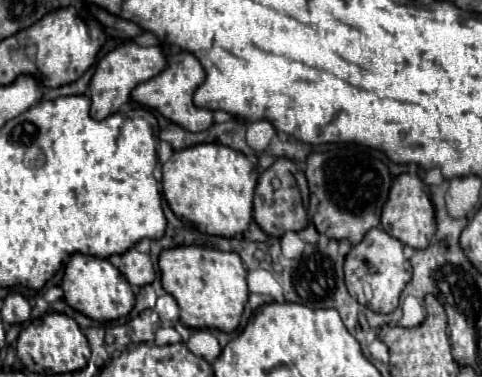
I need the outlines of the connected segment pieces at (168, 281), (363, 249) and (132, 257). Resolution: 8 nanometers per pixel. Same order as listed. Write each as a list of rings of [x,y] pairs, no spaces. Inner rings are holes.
[[[198,245],[174,247],[160,253],[158,265],[162,273],[162,287],[166,293],[174,295],[180,307],[180,321],[186,327],[214,327],[224,333],[232,333],[238,327],[248,301],[246,269],[238,253]]]
[[[374,227],[346,255],[344,273],[346,273],[346,287],[358,303],[370,307],[376,313],[392,313],[398,305],[402,289],[412,279],[412,265],[402,253],[402,243],[390,237],[384,229]]]
[[[136,247],[128,249],[124,255],[122,255],[122,265],[120,265],[120,271],[122,275],[126,277],[126,281],[130,285],[148,285],[154,281],[154,267],[152,267],[152,261],[150,261],[150,255],[148,253],[140,253]]]

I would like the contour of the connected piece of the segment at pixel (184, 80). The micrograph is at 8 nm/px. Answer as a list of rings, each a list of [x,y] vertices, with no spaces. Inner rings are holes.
[[[180,51],[180,53],[174,53],[174,55],[168,57],[168,69],[166,71],[162,71],[160,75],[156,75],[154,79],[150,79],[146,83],[140,83],[132,91],[132,99],[146,105],[146,107],[152,107],[152,109],[160,111],[164,117],[178,123],[186,131],[194,131],[194,133],[204,131],[206,127],[212,125],[214,113],[208,111],[208,109],[198,109],[192,103],[192,95],[194,95],[198,83],[202,83],[202,81],[204,81],[204,69],[198,63],[198,59],[188,51]]]

